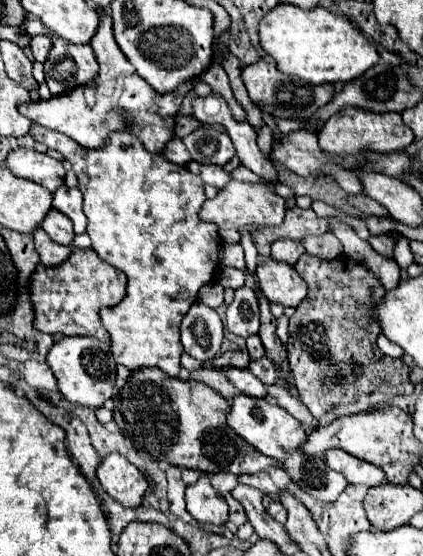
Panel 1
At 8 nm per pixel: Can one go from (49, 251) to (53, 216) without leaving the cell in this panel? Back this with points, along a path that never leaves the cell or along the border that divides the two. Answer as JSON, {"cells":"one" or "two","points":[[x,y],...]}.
{"cells":"two","points":[[40,227],[43,230],[43,233],[46,233],[48,234],[48,236],[50,236],[51,241],[57,242],[59,245],[72,246]]}

